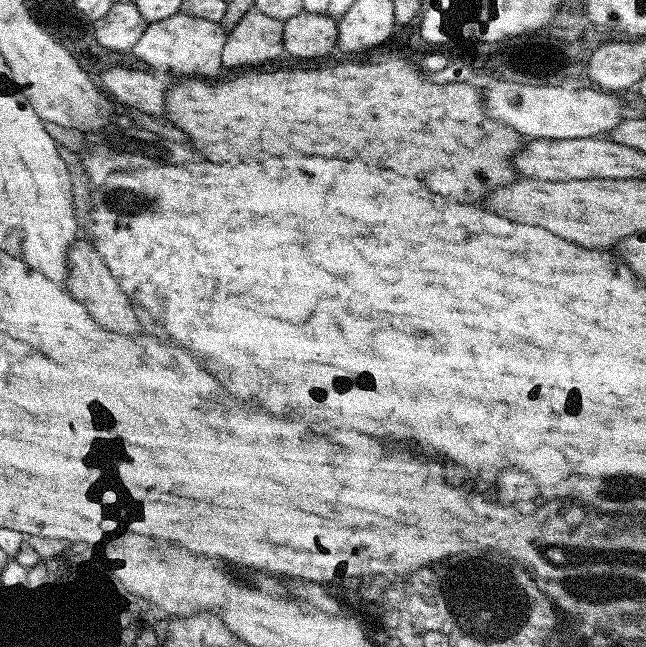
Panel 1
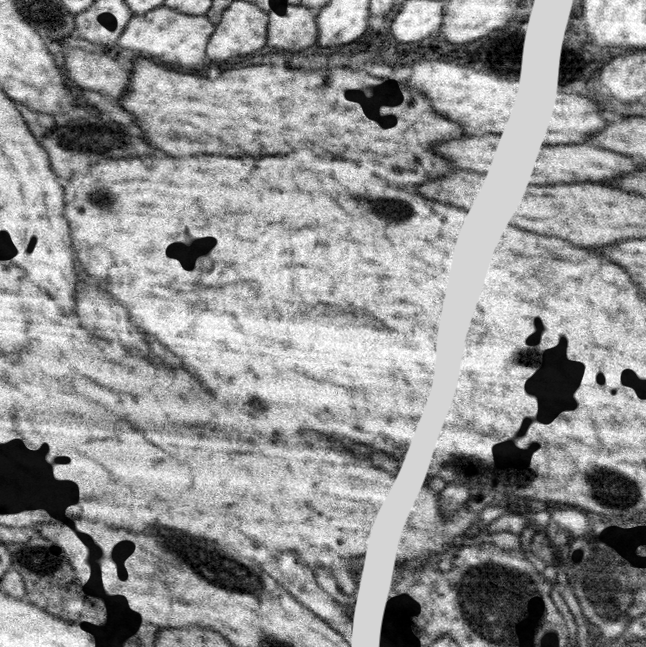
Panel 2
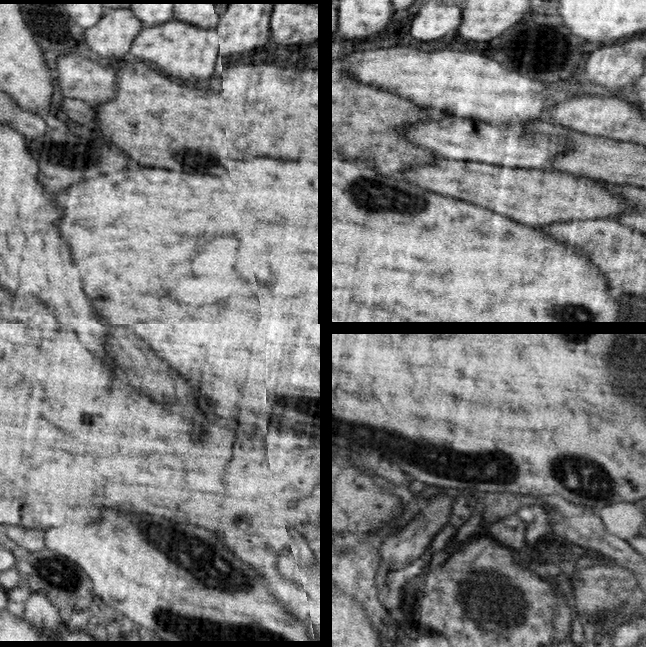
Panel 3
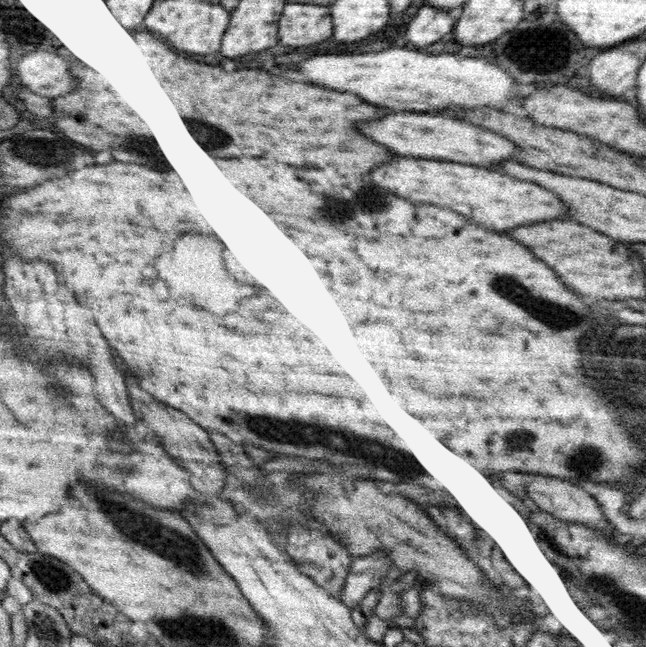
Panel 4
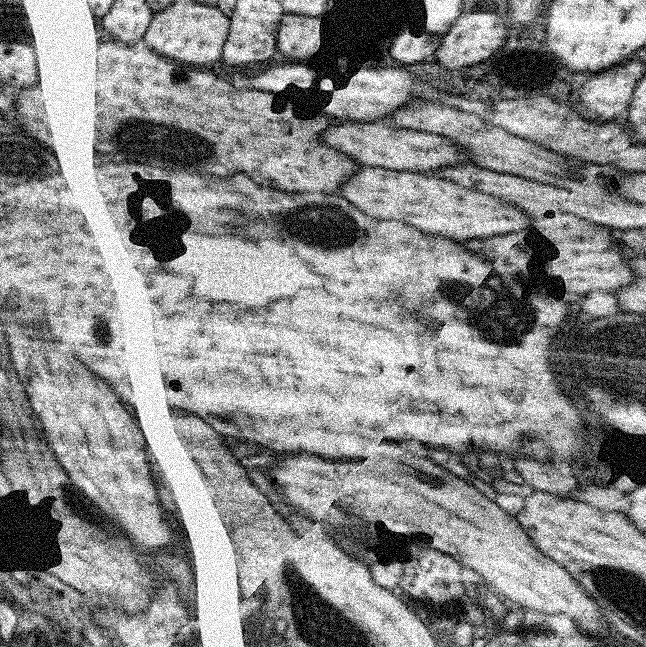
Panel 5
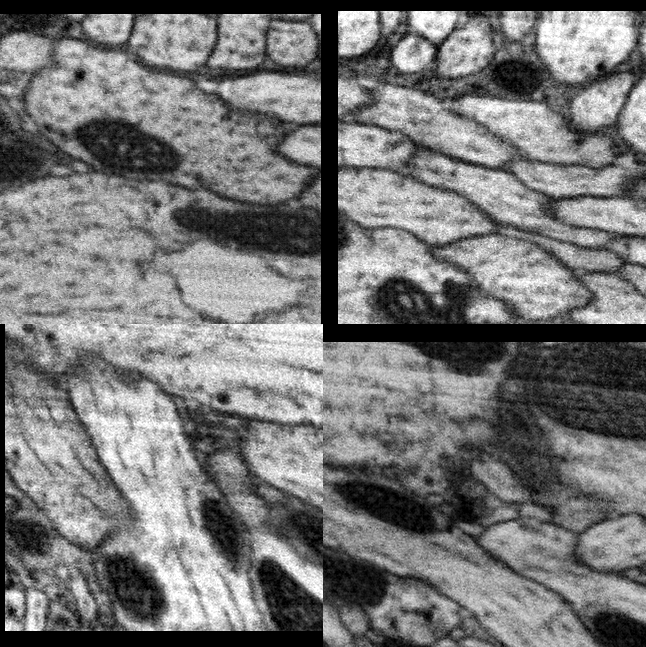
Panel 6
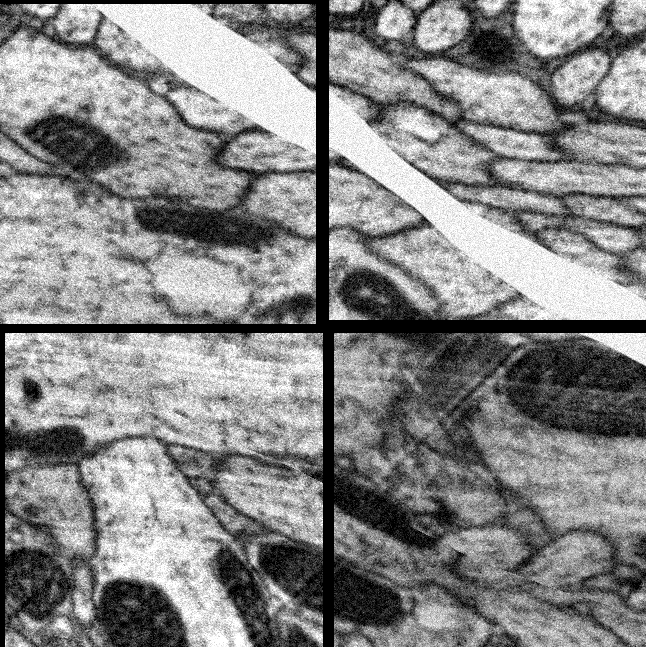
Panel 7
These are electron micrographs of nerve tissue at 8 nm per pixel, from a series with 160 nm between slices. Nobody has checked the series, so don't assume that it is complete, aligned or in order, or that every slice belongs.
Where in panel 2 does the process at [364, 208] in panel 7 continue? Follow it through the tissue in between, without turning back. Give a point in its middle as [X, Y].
[589, 215]

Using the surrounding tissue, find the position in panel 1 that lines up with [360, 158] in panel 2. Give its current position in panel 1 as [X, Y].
[376, 162]

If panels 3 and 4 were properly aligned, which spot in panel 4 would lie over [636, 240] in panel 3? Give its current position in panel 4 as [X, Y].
[637, 246]

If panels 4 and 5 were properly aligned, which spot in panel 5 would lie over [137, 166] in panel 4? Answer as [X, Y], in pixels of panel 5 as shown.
[160, 163]

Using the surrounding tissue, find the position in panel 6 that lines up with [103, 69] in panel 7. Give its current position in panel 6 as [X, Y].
[135, 66]

